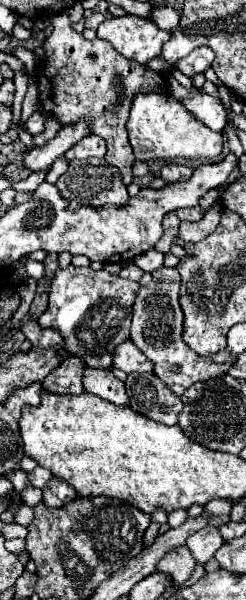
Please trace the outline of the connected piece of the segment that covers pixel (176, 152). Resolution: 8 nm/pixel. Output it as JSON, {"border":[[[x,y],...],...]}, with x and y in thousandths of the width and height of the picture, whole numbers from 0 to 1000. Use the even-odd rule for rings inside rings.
{"border":[[[638,155],[557,158],[541,165],[533,192],[516,202],[524,218],[524,238],[541,245],[549,265],[565,268],[614,268],[614,265],[866,265],[907,248],[907,225],[866,222],[850,212],[833,212],[817,202],[785,198],[752,182],[728,178],[728,168],[703,162],[663,162]]]}

